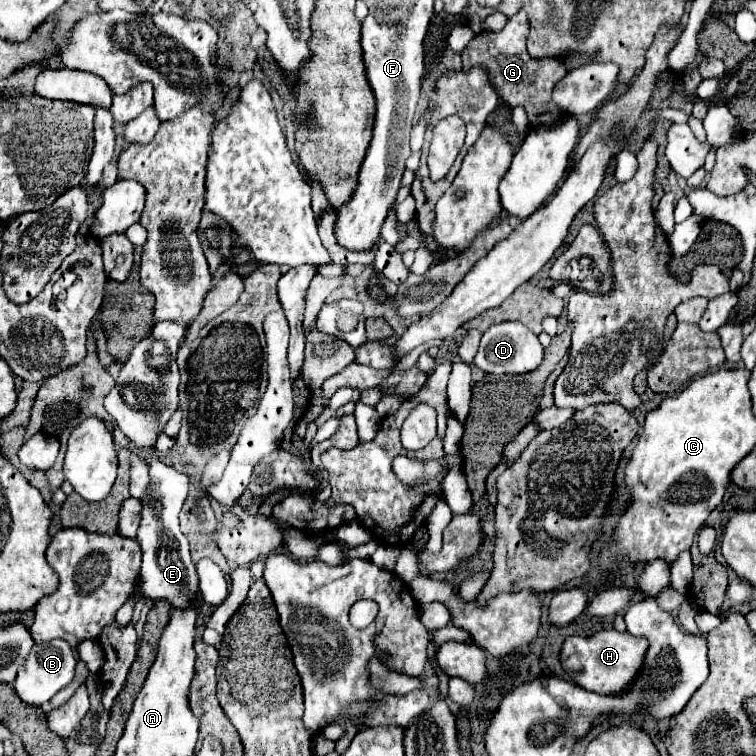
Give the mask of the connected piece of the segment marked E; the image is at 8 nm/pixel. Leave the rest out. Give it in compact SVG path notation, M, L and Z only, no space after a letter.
M150 459L148 471L152 477L150 493L154 497L154 503L144 505L142 523L136 537L136 541L142 547L142 571L140 571L142 589L146 597L154 601L166 599L172 605L172 609L180 609L192 603L192 599L200 599L198 577L196 577L196 567L190 559L188 539L182 535L178 525L178 513L184 505L184 499L188 497L190 477L182 471L176 471L160 463L158 459Z

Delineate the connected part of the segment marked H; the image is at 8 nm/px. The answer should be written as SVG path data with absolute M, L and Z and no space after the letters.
M616 629L598 631L592 637L568 637L562 645L560 661L564 671L576 681L576 685L598 695L622 695L628 683L636 679L640 663L644 663L644 651L648 651L648 639L618 633Z

